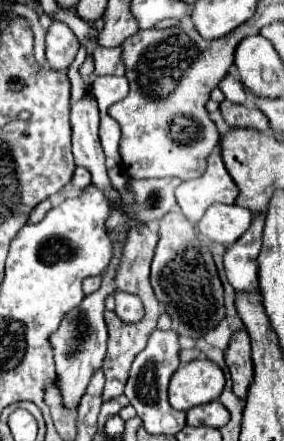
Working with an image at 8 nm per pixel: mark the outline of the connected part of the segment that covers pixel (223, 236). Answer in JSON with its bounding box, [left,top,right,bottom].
[198,204,252,246]

